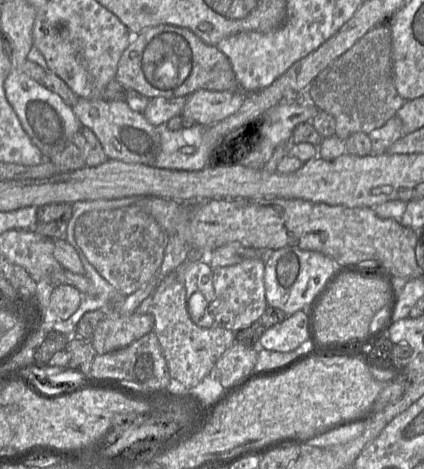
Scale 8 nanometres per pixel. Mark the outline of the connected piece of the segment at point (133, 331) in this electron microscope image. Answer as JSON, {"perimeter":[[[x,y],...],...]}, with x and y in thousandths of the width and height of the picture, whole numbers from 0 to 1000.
{"perimeter":[[[252,661],[250,676],[231,691],[212,729],[229,757],[250,755],[307,736],[361,701],[363,678],[354,667],[292,672],[269,661]]]}

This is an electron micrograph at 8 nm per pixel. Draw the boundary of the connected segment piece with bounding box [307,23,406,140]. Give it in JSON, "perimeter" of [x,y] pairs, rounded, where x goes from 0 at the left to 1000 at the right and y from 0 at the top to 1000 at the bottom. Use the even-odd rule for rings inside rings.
{"perimeter":[[[922,49],[892,53],[868,66],[821,109],[764,147],[736,173],[724,196],[726,215],[788,252],[790,288],[804,299],[818,296],[840,281],[870,286],[932,249],[958,213],[934,192],[927,168]]]}

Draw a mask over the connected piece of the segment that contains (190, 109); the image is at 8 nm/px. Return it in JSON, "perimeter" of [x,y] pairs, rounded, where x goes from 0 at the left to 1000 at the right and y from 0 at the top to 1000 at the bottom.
{"perimeter":[[[465,192],[441,205],[425,247],[488,271],[557,241],[575,209],[573,196]]]}

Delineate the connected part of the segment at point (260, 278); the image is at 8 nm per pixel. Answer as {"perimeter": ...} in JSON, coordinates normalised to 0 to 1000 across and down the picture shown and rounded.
{"perimeter":[[[623,550],[587,552],[559,565],[502,574],[507,638],[495,648],[495,667],[512,695],[559,708],[611,684],[632,652],[623,584]]]}

